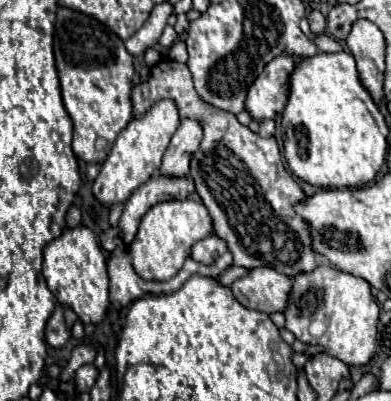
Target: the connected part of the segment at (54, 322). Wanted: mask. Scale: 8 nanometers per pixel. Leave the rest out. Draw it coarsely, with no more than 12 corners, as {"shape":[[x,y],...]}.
{"shape":[[56,304],[48,324],[46,342],[60,348],[70,330],[64,324],[62,306]]}

